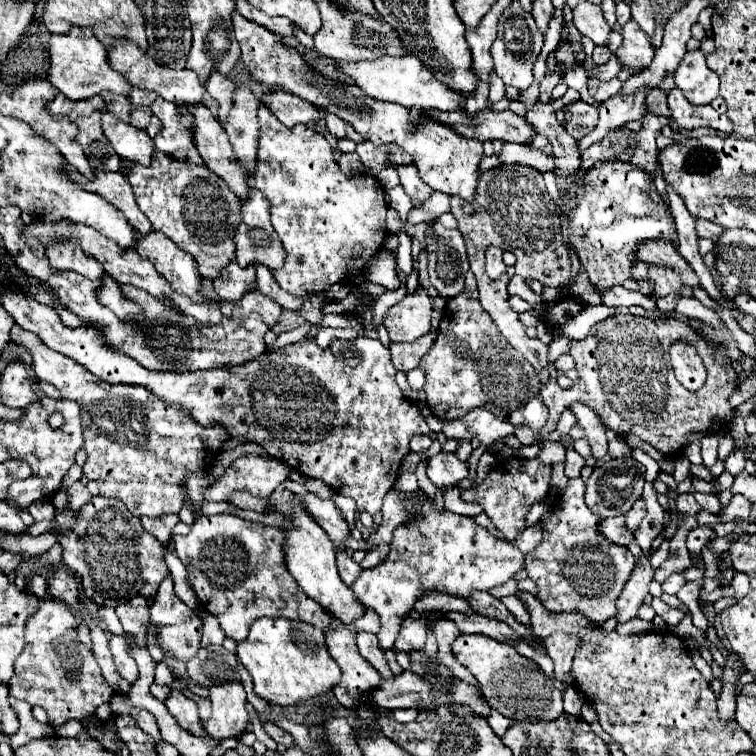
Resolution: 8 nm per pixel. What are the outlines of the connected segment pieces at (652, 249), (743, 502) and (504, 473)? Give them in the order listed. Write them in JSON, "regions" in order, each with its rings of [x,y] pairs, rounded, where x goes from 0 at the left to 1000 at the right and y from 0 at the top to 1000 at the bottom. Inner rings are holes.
{"regions":[[[[868,317],[868,320],[849,323],[847,331],[844,331],[844,341],[854,349],[892,357],[902,368],[902,373],[910,376],[910,378],[926,378],[923,365],[915,357],[915,352],[899,339],[899,333],[886,320]]],[[[971,653],[968,664],[952,675],[952,688],[963,690],[963,688],[987,688],[989,680],[995,675],[995,664],[989,659],[984,659],[981,653]]],[[[717,585],[717,595],[706,608],[693,606],[667,606],[661,608],[632,640],[630,646],[610,648],[610,659],[614,664],[635,667],[646,685],[653,690],[653,696],[667,706],[667,712],[680,714],[693,698],[696,698],[696,677],[717,664],[728,651],[728,630],[730,616],[735,611],[746,611],[749,590],[743,585]]]]}

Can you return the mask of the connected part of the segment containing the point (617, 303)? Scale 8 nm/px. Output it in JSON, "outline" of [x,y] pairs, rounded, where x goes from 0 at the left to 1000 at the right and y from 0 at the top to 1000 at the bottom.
{"outline":[[[783,376],[782,378],[802,405],[831,407],[831,405],[841,402],[841,405],[849,405],[849,407],[857,407],[857,410],[868,410],[868,399],[860,392],[852,392],[852,389],[839,386],[839,384],[828,384],[825,378],[807,378],[807,381],[799,381],[799,384],[791,384]]]}

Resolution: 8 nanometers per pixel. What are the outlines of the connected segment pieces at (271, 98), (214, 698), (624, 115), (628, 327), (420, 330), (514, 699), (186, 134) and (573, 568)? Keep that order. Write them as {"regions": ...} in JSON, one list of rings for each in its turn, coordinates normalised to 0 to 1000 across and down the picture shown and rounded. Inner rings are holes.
{"regions":[[[[376,119],[349,124],[347,135],[381,169],[389,164],[407,164],[426,156],[426,146],[421,140],[402,135],[397,132],[397,127],[386,127],[384,122],[376,122]]],[[[299,902],[294,907],[278,910],[278,929],[280,929],[280,947],[270,958],[272,968],[283,976],[304,976],[317,974],[328,958],[328,939],[325,939],[325,915],[320,902]]],[[[844,119],[836,127],[820,127],[820,124],[815,124],[815,127],[804,130],[802,135],[796,135],[794,143],[791,143],[794,159],[791,159],[788,169],[780,172],[772,183],[762,185],[765,201],[770,204],[783,190],[796,188],[807,172],[820,169],[820,167],[825,167],[833,159],[849,159],[852,151],[854,151],[854,140],[852,140],[854,122],[857,119]]],[[[812,415],[802,421],[799,429],[802,434],[791,434],[788,442],[754,452],[754,471],[762,476],[765,503],[751,516],[743,516],[735,503],[728,503],[725,511],[717,511],[714,526],[728,540],[725,561],[712,574],[698,566],[685,566],[683,579],[690,587],[709,587],[714,574],[722,577],[735,569],[741,548],[759,532],[770,532],[786,540],[802,563],[817,577],[833,574],[841,563],[841,577],[881,603],[897,603],[907,577],[913,571],[934,569],[942,553],[958,556],[963,550],[966,556],[968,540],[963,534],[963,524],[976,513],[976,497],[966,481],[950,481],[944,476],[942,455],[926,447],[910,429],[897,426],[894,421],[865,426],[836,415]],[[894,450],[915,455],[931,474],[937,500],[926,516],[907,516],[889,497],[889,484],[884,481],[884,460]]],[[[558,378],[537,389],[532,399],[519,405],[508,421],[519,452],[548,452],[569,437],[571,397]]],[[[611,839],[601,847],[598,862],[603,873],[627,892],[627,897],[638,907],[643,926],[661,944],[685,955],[735,952],[746,944],[743,915],[733,910],[730,899],[717,889],[717,884],[706,873],[693,870],[677,854],[638,839]]],[[[206,130],[206,135],[198,143],[201,151],[214,159],[214,175],[204,183],[206,198],[230,204],[235,198],[259,196],[257,172],[254,172],[257,159],[251,148],[243,148],[241,143],[235,143],[233,135],[222,135],[214,130],[212,132]]],[[[770,632],[751,635],[749,648],[743,651],[743,661],[717,683],[722,706],[720,706],[720,714],[701,733],[696,733],[696,741],[698,741],[696,757],[712,772],[714,778],[712,791],[728,810],[765,810],[796,825],[807,815],[815,815],[815,791],[820,788],[825,772],[831,770],[841,743],[831,725],[820,725],[817,720],[804,720],[804,714],[794,714],[794,709],[788,709],[788,688],[794,688],[794,683],[778,675],[772,664],[772,648],[775,648],[775,640]]]]}

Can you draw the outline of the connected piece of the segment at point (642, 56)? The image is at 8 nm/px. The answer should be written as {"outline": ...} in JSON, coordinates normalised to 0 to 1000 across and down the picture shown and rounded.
{"outline":[[[839,24],[831,26],[831,32],[823,37],[823,48],[825,48],[825,56],[815,66],[815,77],[823,93],[833,98],[854,93],[865,77],[865,63]]]}

